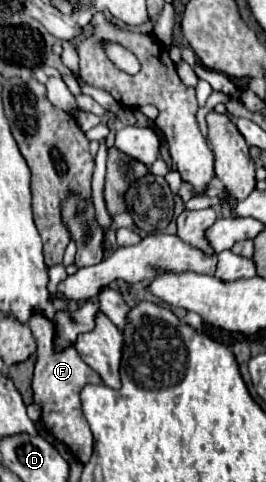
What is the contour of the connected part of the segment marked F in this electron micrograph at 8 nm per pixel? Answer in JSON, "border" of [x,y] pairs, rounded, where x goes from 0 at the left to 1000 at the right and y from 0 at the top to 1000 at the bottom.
{"border":[[[124,658],[109,666],[109,683],[124,687],[124,699],[139,707],[139,753],[132,753],[132,782],[124,782],[124,820],[132,836],[154,844],[154,873],[169,890],[222,915],[259,927],[259,936],[289,948],[289,956],[327,961],[350,944],[350,902],[335,894],[335,882],[305,857],[297,815],[327,795],[380,795],[372,774],[357,774],[289,732],[289,724],[244,720],[229,728],[207,724],[207,678],[192,666],[169,666],[169,658]]]}

